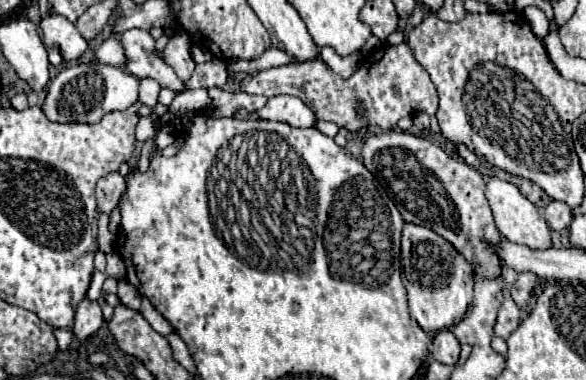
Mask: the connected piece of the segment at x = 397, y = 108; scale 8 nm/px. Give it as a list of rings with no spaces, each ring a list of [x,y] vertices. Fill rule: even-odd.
[[[407,41],[401,45],[383,45],[375,53],[369,55],[367,61],[351,75],[349,79],[341,79],[331,69],[327,69],[321,61],[319,63],[289,63],[283,67],[259,71],[255,75],[247,75],[239,83],[241,91],[255,93],[255,95],[295,95],[307,107],[313,109],[317,119],[333,121],[339,127],[349,131],[359,131],[367,125],[379,125],[381,129],[393,129],[401,117],[413,117],[419,111],[427,115],[435,115],[437,111],[437,89],[429,77],[429,73],[413,59],[413,49]],[[357,101],[365,107],[365,117],[359,119],[355,115]]]

